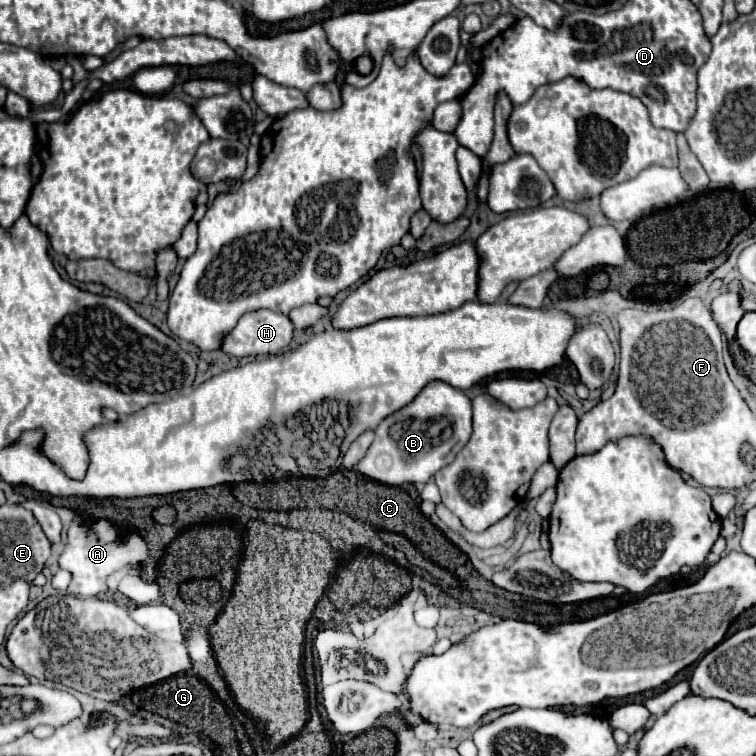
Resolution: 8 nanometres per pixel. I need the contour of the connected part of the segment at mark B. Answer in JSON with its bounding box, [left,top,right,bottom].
[353,382,471,486]

